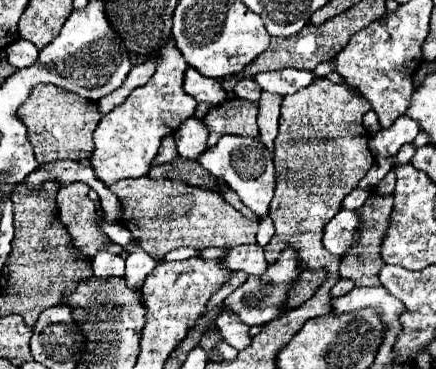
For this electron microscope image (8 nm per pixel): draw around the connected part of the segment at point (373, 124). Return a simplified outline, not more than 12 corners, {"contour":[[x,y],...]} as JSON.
{"contour":[[375,110],[363,116],[369,134],[381,130]]}

